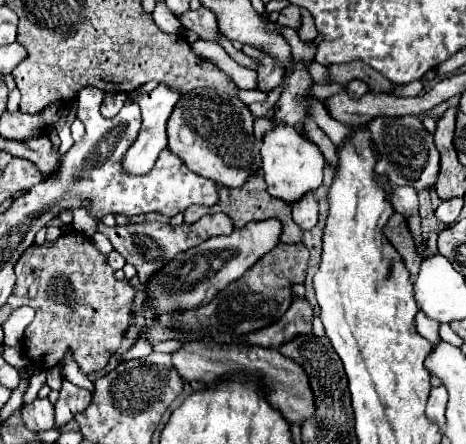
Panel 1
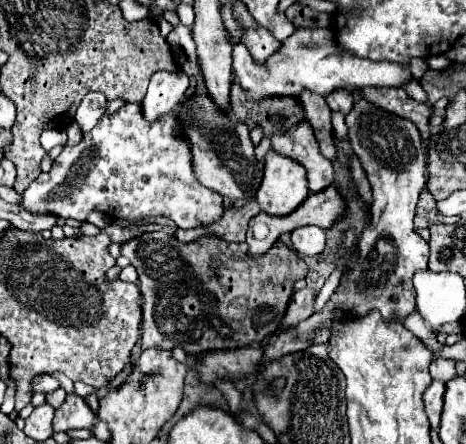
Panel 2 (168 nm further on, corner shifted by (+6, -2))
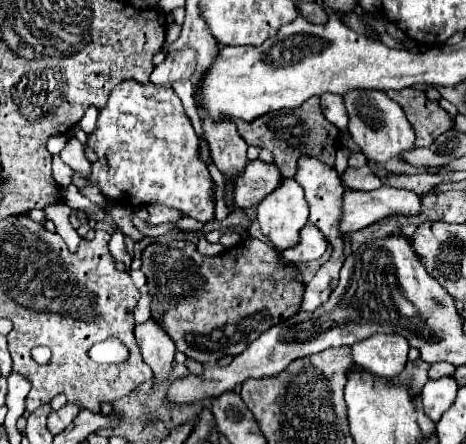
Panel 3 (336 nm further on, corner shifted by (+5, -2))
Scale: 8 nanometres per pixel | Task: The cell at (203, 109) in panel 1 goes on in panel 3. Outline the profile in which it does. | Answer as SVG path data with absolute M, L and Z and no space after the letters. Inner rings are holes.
M249 160L243 174L235 178L233 202L237 208L251 208L261 202L263 196L271 194L281 182L281 174L275 164L265 164L261 160Z

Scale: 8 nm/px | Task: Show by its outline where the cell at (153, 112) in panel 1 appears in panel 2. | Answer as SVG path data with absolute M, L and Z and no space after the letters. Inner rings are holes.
M182 70L174 72L156 72L150 78L148 92L142 100L142 110L146 120L156 120L162 114L176 108L188 88L188 76Z

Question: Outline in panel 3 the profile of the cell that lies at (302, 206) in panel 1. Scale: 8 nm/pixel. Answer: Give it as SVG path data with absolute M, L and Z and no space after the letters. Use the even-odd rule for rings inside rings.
M307 224L307 226L299 232L299 244L293 246L293 250L281 252L281 260L283 260L285 264L309 262L309 260L321 258L325 250L327 250L327 240L325 240L325 236L321 234L321 230L317 230L317 226Z

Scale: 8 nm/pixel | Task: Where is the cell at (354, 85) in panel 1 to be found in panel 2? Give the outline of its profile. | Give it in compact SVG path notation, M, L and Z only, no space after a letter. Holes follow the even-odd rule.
M330 94L330 98L326 98L326 104L330 106L330 110L348 114L350 106L354 104L354 94Z

